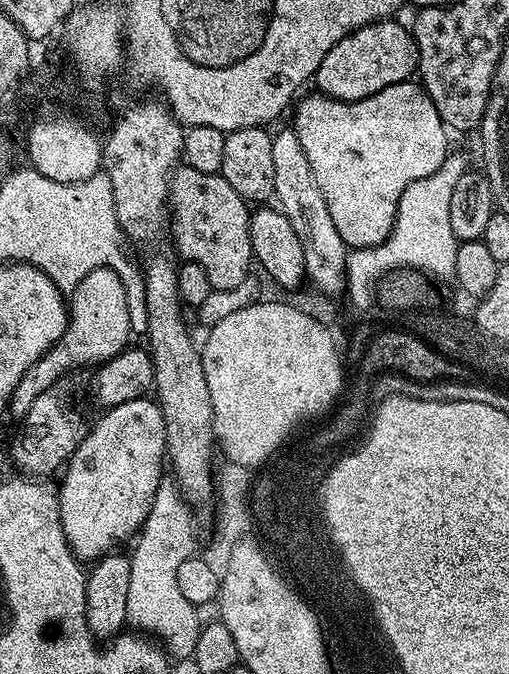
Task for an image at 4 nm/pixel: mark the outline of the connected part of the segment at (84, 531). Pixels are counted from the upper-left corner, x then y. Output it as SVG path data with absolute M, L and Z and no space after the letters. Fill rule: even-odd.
M141 398L138 400L131 400L130 402L122 402L118 406L107 409L103 413L97 424L93 423L88 429L88 433L84 436L84 440L78 446L78 450L74 450L74 454L66 467L63 469L62 477L64 481L59 481L58 491L60 493L60 525L66 534L66 542L72 547L74 555L84 562L95 562L101 557L104 557L113 550L119 549L120 543L123 540L131 541L133 537L140 531L140 527L146 522L146 518L150 514L150 506L154 502L154 494L158 490L158 486L162 482L160 476L166 472L166 434L164 433L164 419L162 418L162 410L160 405L152 398Z

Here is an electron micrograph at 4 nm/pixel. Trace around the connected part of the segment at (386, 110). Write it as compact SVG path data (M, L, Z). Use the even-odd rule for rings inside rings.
M412 80L386 86L386 90L378 90L378 94L361 100L331 100L323 94L315 95L295 105L296 117L290 120L291 127L296 129L298 142L302 142L302 150L310 161L310 170L314 170L318 190L322 190L322 198L326 198L330 218L334 218L334 226L338 226L338 234L342 234L342 242L346 242L349 249L373 248L392 233L402 190L406 190L410 182L434 174L447 158L450 145L446 125L427 92Z

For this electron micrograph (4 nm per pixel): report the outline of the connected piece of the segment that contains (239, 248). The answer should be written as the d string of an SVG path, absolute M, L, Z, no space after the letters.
M180 166L170 177L168 203L174 221L170 236L175 251L179 255L181 252L187 263L197 264L206 270L206 278L210 278L214 292L242 286L242 282L249 279L248 267L253 267L254 257L248 225L250 208L238 190L234 190L234 186L230 186L222 175L202 174L202 170Z

